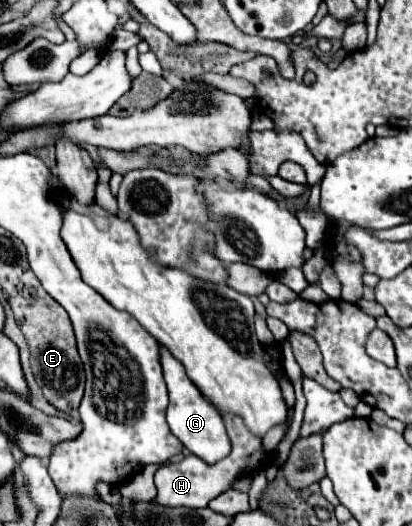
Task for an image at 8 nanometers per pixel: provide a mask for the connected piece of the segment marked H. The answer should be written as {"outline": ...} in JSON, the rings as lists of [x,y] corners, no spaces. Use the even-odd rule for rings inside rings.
{"outline":[[[224,416],[224,424],[226,424],[226,430],[228,430],[228,436],[230,436],[230,442],[232,442],[232,452],[224,458],[224,460],[220,460],[220,462],[216,462],[216,464],[206,464],[206,462],[202,462],[200,458],[196,458],[194,454],[192,456],[186,456],[182,462],[178,462],[178,464],[162,464],[160,468],[158,468],[158,472],[156,472],[156,478],[154,478],[154,482],[156,482],[156,490],[158,490],[158,494],[156,494],[156,498],[152,500],[154,504],[162,504],[162,506],[166,506],[166,508],[180,508],[180,506],[184,506],[184,508],[204,508],[204,506],[208,506],[208,502],[212,500],[212,498],[216,498],[218,494],[222,494],[222,492],[226,492],[226,490],[230,490],[230,486],[232,486],[232,482],[234,482],[234,478],[240,474],[240,472],[244,472],[244,470],[258,470],[258,468],[262,468],[264,464],[266,464],[266,460],[268,460],[268,454],[264,454],[264,450],[262,450],[262,444],[260,444],[260,438],[256,438],[254,434],[250,434],[248,430],[246,430],[246,426],[242,424],[242,420],[240,420],[240,416]],[[262,450],[262,462],[254,462],[254,456],[258,454]]]}

